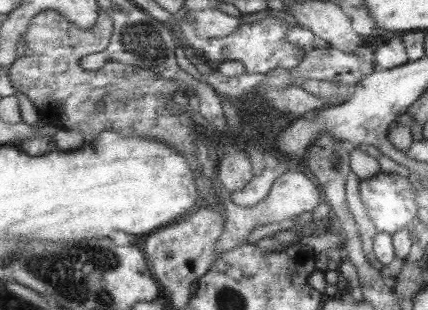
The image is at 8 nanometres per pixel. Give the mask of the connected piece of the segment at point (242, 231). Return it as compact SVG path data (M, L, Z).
M219 161L215 162L216 169L214 178L217 179L217 184L220 190L220 197L224 195L222 203L225 207L228 207L228 223L226 225L226 234L219 241L218 257L222 254L238 248L244 243L249 243L248 238L252 235L252 231L256 227L263 225L270 225L270 223L282 223L282 221L288 221L288 219L297 219L298 215L302 213L308 213L316 211L320 205L322 205L322 191L320 191L320 186L310 179L306 173L302 171L290 171L285 175L282 175L278 181L276 181L270 195L265 199L264 202L258 203L254 206L244 207L236 204L234 199L232 199L231 194L228 193L228 189L222 189L222 185L219 184L220 174L218 171Z

